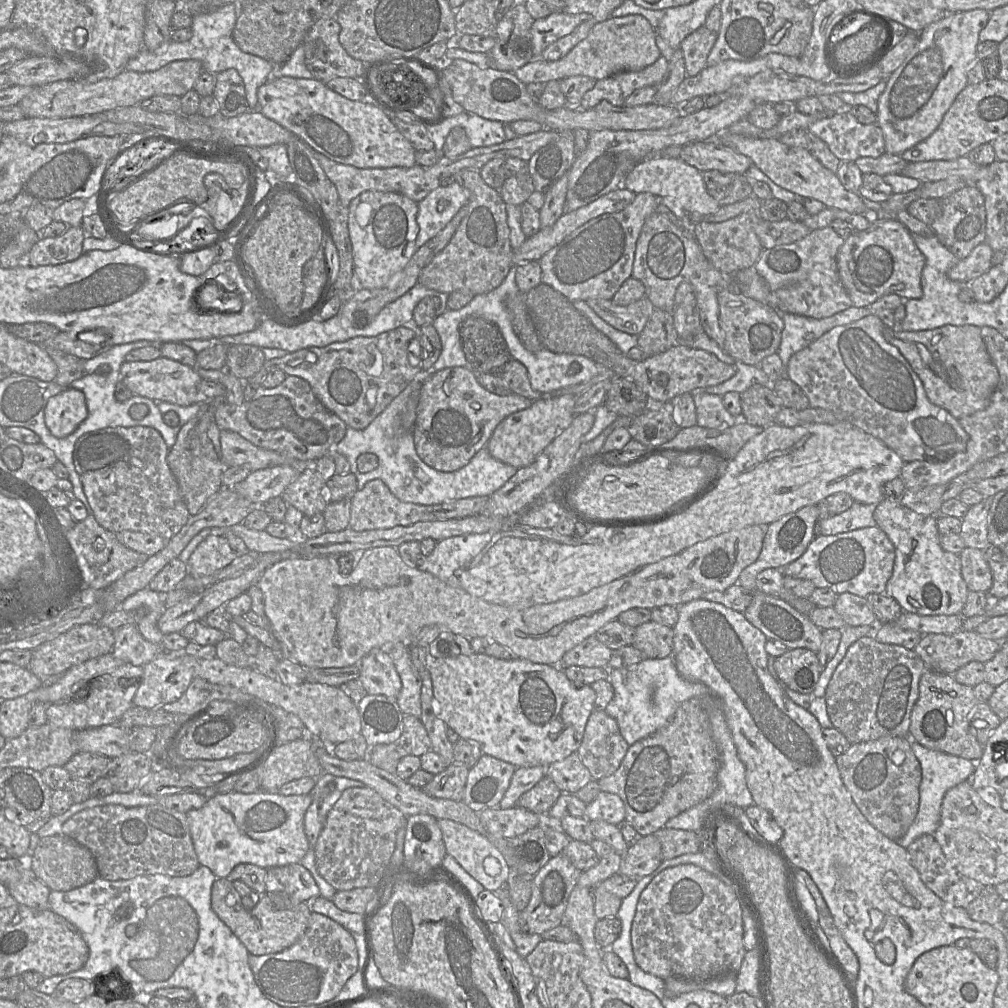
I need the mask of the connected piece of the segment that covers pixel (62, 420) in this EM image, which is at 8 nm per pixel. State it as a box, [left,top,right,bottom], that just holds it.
[45,387,87,438]

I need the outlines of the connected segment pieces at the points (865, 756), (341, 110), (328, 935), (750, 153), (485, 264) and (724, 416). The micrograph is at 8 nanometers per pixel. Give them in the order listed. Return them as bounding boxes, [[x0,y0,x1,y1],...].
[[836,736,921,841],[257,67,416,169],[248,912,358,1007],[715,131,879,223],[418,169,513,296],[692,391,738,430]]

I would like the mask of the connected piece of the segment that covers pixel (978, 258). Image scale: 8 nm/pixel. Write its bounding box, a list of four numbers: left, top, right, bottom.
[947,242,993,283]

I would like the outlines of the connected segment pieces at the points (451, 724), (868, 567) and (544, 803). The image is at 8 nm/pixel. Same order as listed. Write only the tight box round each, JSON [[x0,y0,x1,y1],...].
[[431,654,596,767],[782,526,895,597],[517,776,561,817]]

